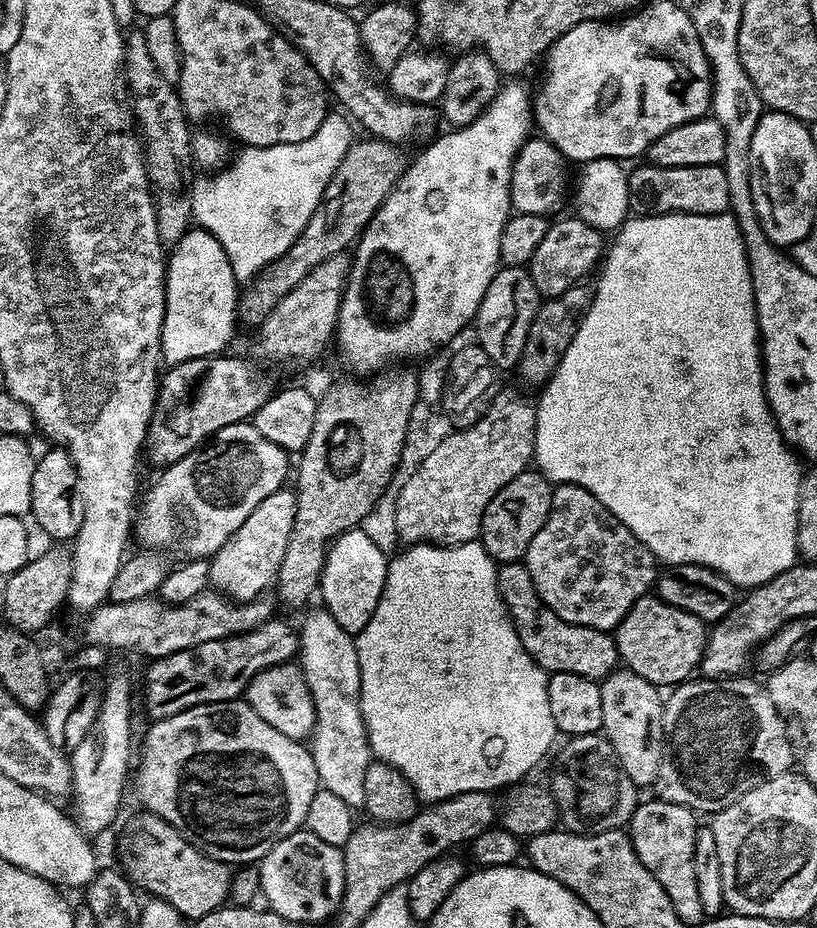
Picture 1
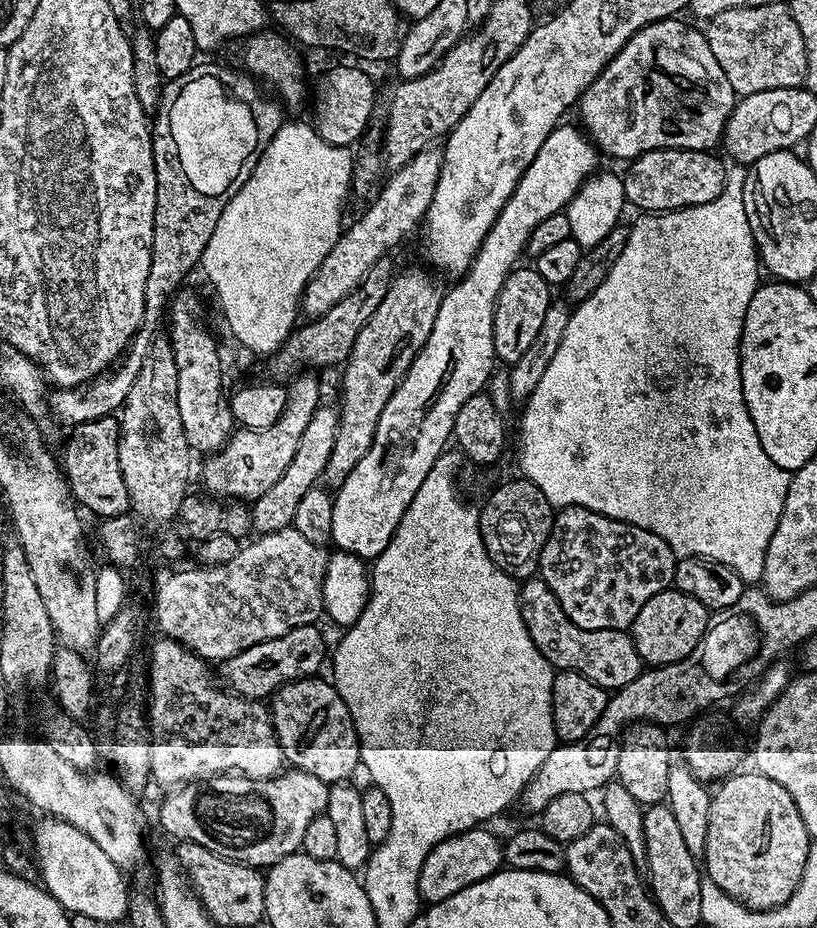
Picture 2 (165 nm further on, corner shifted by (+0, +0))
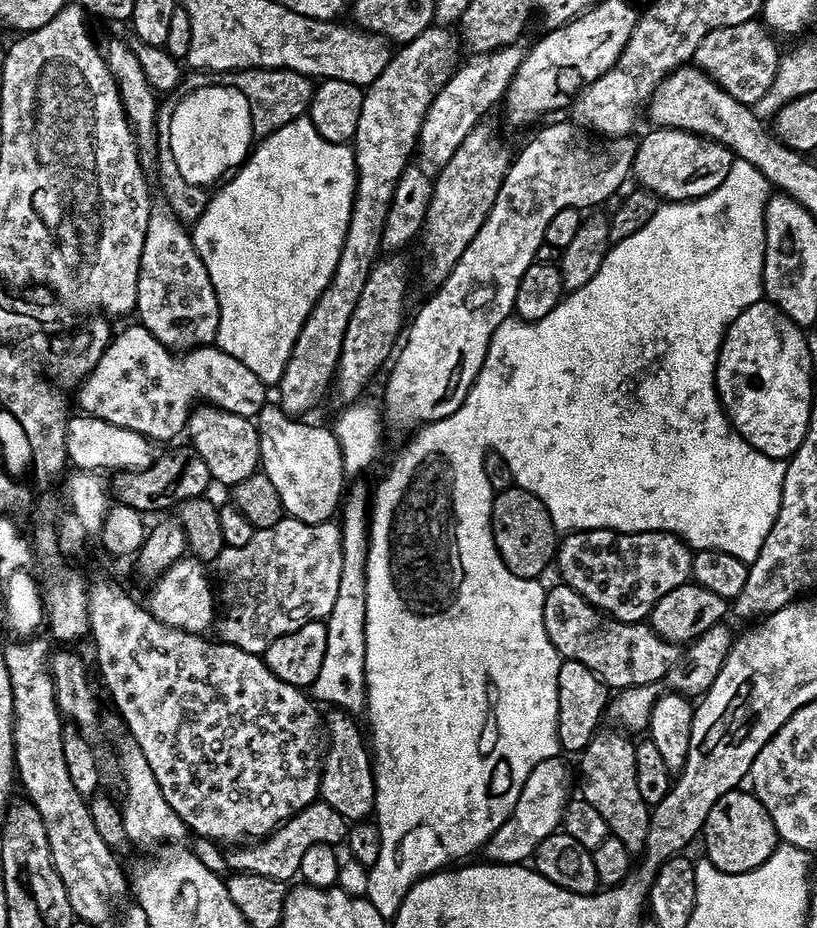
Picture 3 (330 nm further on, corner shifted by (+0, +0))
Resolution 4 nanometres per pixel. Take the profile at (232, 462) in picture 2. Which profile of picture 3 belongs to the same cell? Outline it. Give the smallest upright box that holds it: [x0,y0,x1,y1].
[278,26,462,418]

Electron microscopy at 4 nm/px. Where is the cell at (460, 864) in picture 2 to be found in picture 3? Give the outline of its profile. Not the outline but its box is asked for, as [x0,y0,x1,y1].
[482,757,570,866]

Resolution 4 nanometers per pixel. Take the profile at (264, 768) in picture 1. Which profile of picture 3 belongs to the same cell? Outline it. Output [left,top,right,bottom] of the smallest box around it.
[228,798,349,882]

